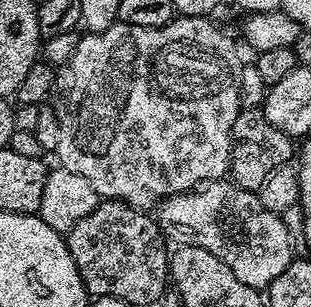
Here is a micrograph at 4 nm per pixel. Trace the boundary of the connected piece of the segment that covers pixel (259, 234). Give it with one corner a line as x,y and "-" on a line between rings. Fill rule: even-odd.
229,179
211,181
188,193
164,198
156,206
155,217
170,242
211,251
215,259
231,267
239,283
258,291
268,290
269,284
295,260
286,218
267,211
254,190
241,189

